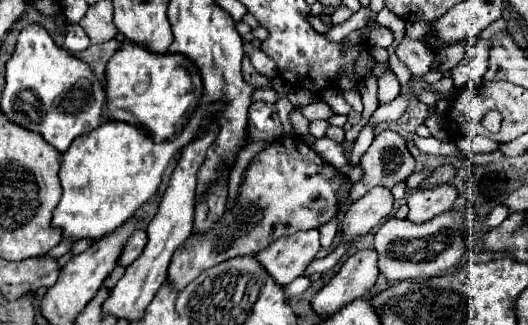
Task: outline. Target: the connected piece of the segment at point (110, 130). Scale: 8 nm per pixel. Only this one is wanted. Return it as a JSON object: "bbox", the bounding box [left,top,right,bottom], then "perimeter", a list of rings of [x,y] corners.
{"bbox":[53,102,225,239],"perimeter":[[[215,102],[198,107],[181,131],[180,140],[153,143],[143,127],[125,121],[105,121],[91,133],[77,137],[61,157],[59,179],[63,195],[53,213],[55,227],[63,229],[63,235],[71,239],[99,239],[117,229],[155,195],[173,155],[195,137],[203,118],[225,106],[223,102]]]}

